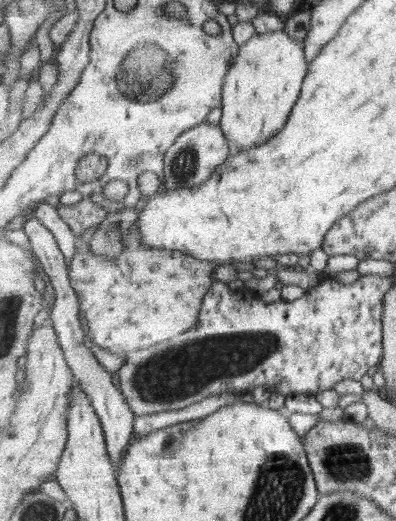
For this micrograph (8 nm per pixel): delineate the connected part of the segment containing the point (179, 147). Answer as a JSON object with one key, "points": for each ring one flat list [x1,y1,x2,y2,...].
{"points":[[206,121,182,133,168,148,165,155,165,188,168,191,198,187,208,181,232,154,230,141,222,131,222,125,210,125]]}

